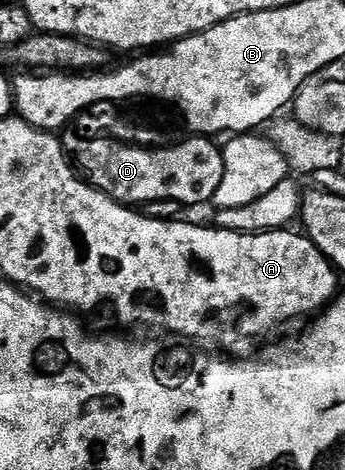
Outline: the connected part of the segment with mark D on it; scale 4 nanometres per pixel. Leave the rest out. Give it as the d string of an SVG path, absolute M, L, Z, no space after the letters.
M66 134L61 138L63 149L73 159L74 169L82 175L87 185L132 208L138 207L138 202L167 202L170 198L187 206L199 206L202 202L210 203L217 188L221 188L223 152L218 145L215 147L211 143L214 141L210 137L191 136L175 146L166 146L164 150L149 150L146 146L132 146L106 136L82 138L79 134Z

